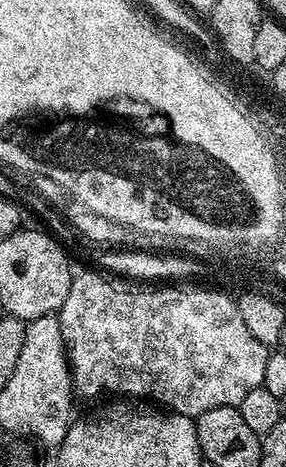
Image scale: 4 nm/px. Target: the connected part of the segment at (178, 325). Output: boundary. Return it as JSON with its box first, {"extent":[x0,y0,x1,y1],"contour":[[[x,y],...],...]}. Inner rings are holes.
{"extent":[59,269,270,417],"contour":[[[101,269],[92,270],[78,270],[74,274],[71,281],[71,289],[67,293],[67,301],[63,301],[59,312],[63,345],[65,346],[65,351],[69,354],[69,369],[73,373],[73,389],[80,398],[81,395],[85,399],[93,399],[96,395],[140,397],[142,400],[152,401],[154,404],[180,415],[196,417],[207,413],[207,409],[215,409],[216,407],[240,408],[243,397],[247,397],[247,393],[251,393],[251,389],[261,386],[270,348],[266,344],[260,343],[258,338],[251,333],[251,329],[247,329],[247,324],[243,322],[243,317],[239,317],[237,299],[234,296],[224,295],[221,291],[208,291],[205,287],[158,285],[153,281],[138,281],[122,277],[120,274],[106,273]]]}

